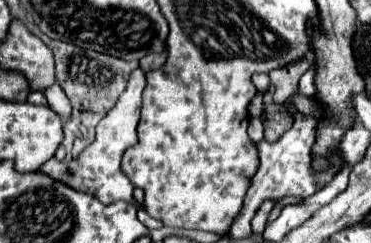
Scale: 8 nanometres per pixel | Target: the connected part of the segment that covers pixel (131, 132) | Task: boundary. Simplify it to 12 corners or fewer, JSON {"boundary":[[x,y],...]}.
{"boundary":[[135,69],[97,139],[41,171],[101,203],[133,199],[121,169],[137,143],[143,69]]}

